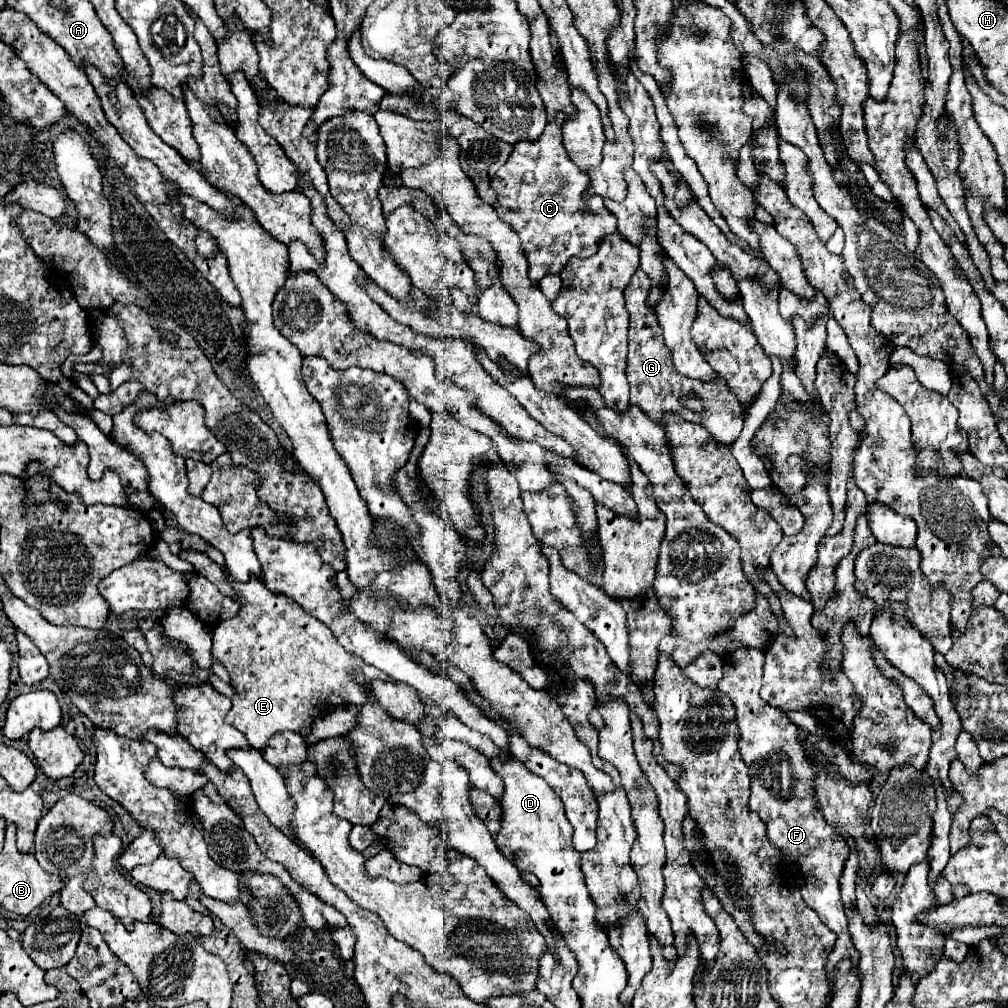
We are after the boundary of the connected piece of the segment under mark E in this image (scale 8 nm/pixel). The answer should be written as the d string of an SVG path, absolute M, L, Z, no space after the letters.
M256 575L248 583L236 583L232 577L228 581L242 601L242 607L234 619L222 621L212 631L212 655L226 667L234 689L226 723L244 733L254 749L264 749L276 733L300 733L308 729L318 711L330 705L364 703L366 689L354 681L354 669L364 671L368 687L374 679L388 679L382 671L344 651L324 623L312 619L292 599L268 591Z

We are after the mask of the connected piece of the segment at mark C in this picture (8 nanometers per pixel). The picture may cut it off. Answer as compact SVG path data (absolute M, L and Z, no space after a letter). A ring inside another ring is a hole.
M558 117L544 127L536 143L516 143L506 165L492 181L492 189L498 193L494 207L500 219L510 223L520 235L532 281L540 281L550 273L560 273L570 257L594 255L600 239L616 231L616 217L604 207L604 201L600 197L582 197L590 187L590 177L568 159L560 131L562 119Z

